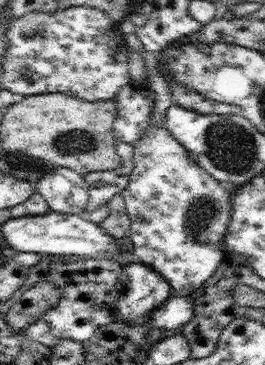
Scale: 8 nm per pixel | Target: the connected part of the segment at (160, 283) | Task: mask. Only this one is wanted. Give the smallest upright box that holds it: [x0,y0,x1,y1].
[118,259,172,326]

